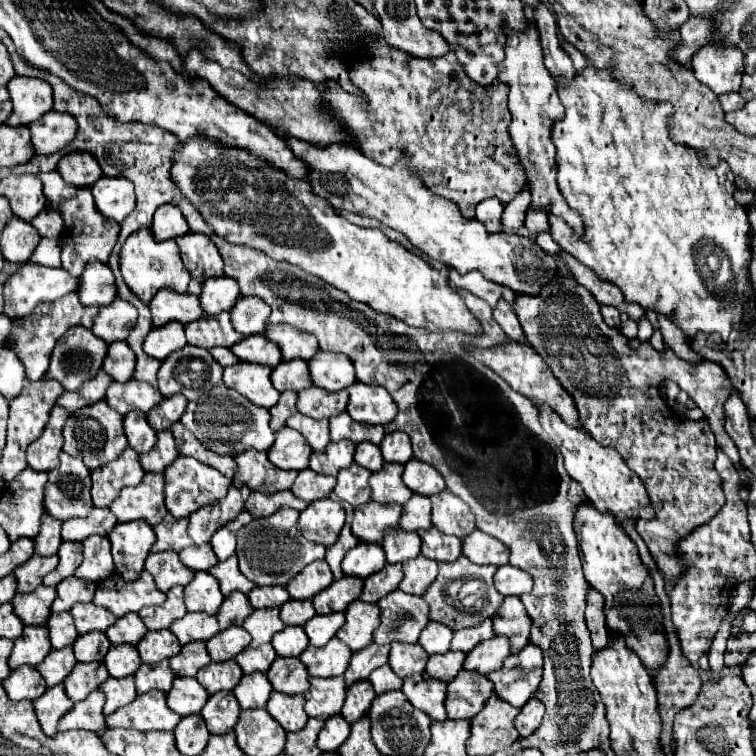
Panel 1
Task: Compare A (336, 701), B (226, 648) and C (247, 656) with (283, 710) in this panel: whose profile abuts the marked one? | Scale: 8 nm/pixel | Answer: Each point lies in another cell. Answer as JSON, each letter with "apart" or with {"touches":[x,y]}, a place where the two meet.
{"A":{"touches":[304,706]},"B":"apart","C":"apart"}

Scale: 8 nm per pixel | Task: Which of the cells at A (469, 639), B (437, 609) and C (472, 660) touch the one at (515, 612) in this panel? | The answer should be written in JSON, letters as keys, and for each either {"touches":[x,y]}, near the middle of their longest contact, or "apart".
{"A":{"touches":[492,627]},"B":{"touches":[497,609]},"C":{"touches":[507,640]}}

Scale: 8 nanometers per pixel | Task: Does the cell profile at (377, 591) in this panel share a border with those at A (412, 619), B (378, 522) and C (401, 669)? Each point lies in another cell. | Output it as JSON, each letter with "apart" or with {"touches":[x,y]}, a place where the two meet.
{"A":{"touches":[386,594]},"B":"apart","C":"apart"}

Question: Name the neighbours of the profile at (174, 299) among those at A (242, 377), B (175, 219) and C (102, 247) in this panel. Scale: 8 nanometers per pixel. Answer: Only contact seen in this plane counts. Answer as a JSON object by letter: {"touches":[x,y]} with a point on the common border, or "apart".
{"A":"apart","B":"apart","C":"apart"}

